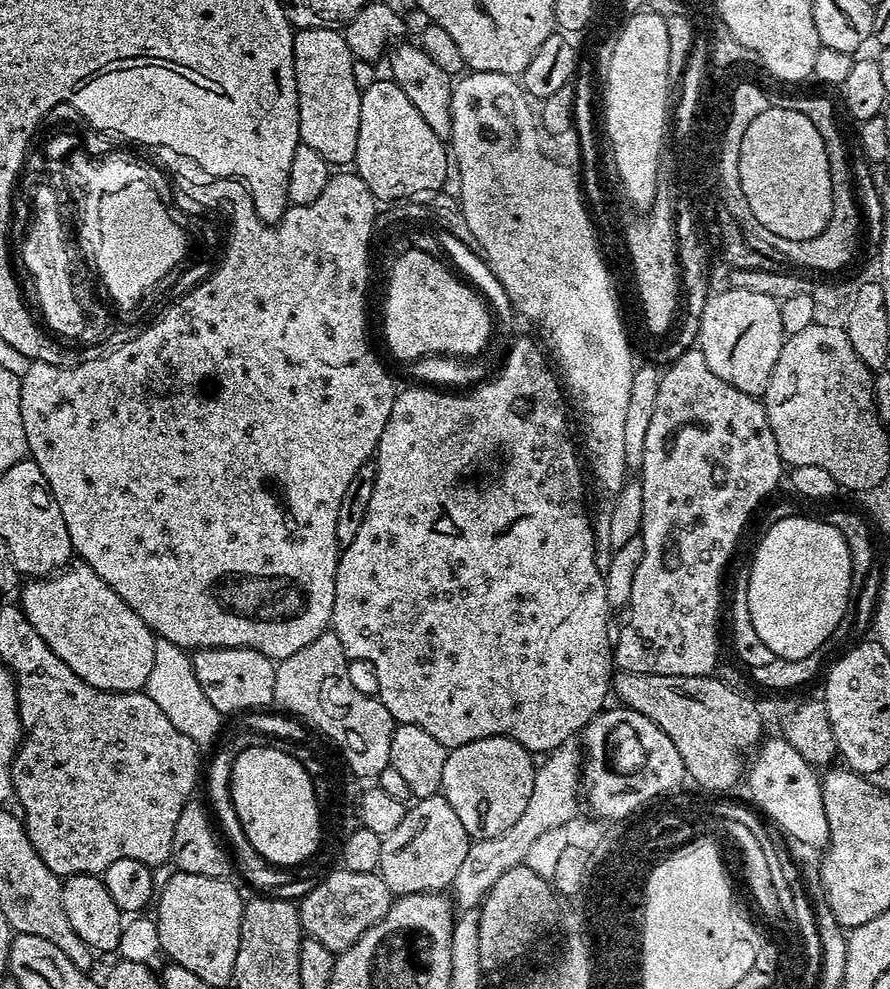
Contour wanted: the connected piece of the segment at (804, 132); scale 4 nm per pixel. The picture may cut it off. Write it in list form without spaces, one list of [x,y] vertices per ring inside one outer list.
[[[765,107],[764,111],[758,114],[758,118],[754,118],[754,122],[750,122],[750,126],[746,126],[746,134],[742,138],[742,146],[740,147],[740,181],[742,182],[742,190],[746,194],[746,202],[750,202],[750,210],[754,214],[754,218],[760,223],[762,228],[770,230],[773,236],[781,236],[787,240],[805,240],[806,238],[814,238],[819,232],[824,231],[824,227],[828,225],[828,220],[833,214],[834,176],[828,166],[826,146],[818,134],[815,119],[813,119],[809,113],[807,116],[806,113],[795,112],[792,108]]]

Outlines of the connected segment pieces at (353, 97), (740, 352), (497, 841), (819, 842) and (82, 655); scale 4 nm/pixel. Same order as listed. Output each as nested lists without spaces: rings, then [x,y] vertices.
[[[302,28],[293,35],[294,74],[298,90],[300,139],[310,150],[318,150],[329,165],[348,166],[355,161],[358,150],[358,118],[361,88],[354,82],[354,57],[346,46],[343,31],[334,28]]]
[[[748,289],[711,293],[707,295],[698,317],[696,346],[710,370],[742,393],[755,397],[763,395],[786,339],[781,326],[779,301]]]
[[[572,742],[563,744],[543,757],[544,765],[541,763],[536,769],[530,802],[526,802],[522,818],[518,818],[510,830],[489,840],[469,843],[466,859],[458,866],[458,874],[450,885],[451,899],[460,912],[473,911],[506,870],[524,864],[526,850],[530,850],[530,842],[534,842],[532,822],[542,822],[542,816],[550,814],[578,814],[580,800],[582,804],[582,752],[574,745]]]
[[[767,740],[759,745],[760,753],[757,754],[752,769],[749,767],[746,772],[746,782],[748,780],[752,787],[751,803],[779,828],[784,836],[793,841],[796,839],[808,848],[827,848],[830,826],[826,822],[826,806],[822,806],[821,777],[817,769],[808,764],[806,758],[802,758],[802,754],[798,754],[798,750],[794,750],[788,740]]]
[[[72,562],[63,570],[43,578],[32,578],[18,596],[24,616],[38,634],[90,686],[107,692],[138,692],[154,666],[157,637],[90,565]]]

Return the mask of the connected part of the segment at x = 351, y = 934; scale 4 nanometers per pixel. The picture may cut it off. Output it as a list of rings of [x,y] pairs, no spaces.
[[[340,866],[337,867],[337,872],[332,872],[325,880],[318,881],[305,894],[304,901],[299,901],[300,926],[309,937],[322,942],[334,954],[339,954],[346,951],[354,942],[358,942],[358,938],[362,938],[362,934],[366,934],[370,926],[374,926],[384,917],[386,910],[390,910],[393,899],[394,893],[390,890],[390,886],[386,886],[386,882],[376,872],[360,874]]]

